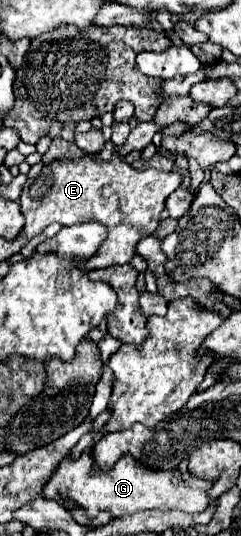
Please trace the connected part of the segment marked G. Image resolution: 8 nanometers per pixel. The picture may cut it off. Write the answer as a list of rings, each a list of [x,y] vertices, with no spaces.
[[[84,452],[78,460],[64,458],[60,466],[56,468],[54,476],[44,488],[44,498],[50,500],[64,500],[70,498],[76,504],[84,506],[88,510],[88,516],[96,516],[100,510],[112,512],[112,516],[122,516],[122,514],[134,514],[140,510],[170,510],[178,508],[184,512],[202,512],[212,500],[206,496],[208,486],[212,482],[204,482],[188,472],[178,472],[178,470],[148,470],[140,466],[132,456],[122,456],[112,470],[98,472],[92,476],[92,452]]]

